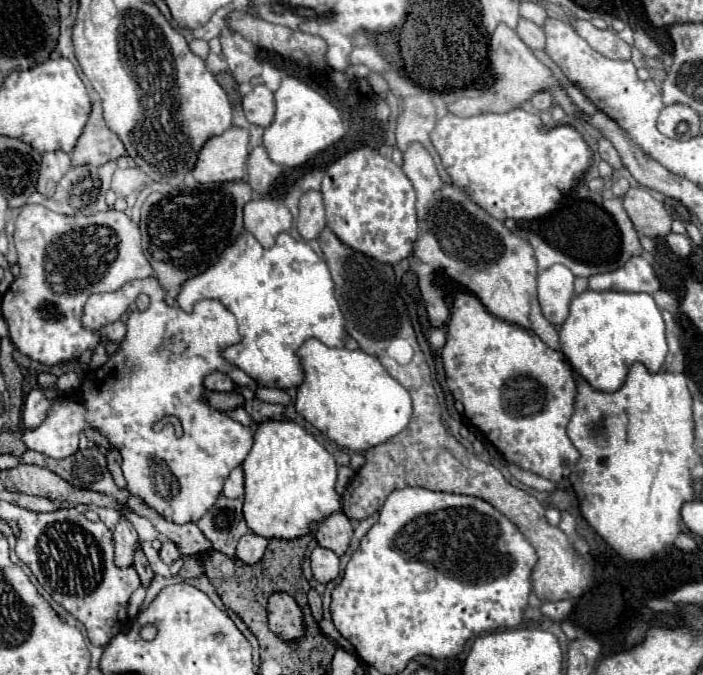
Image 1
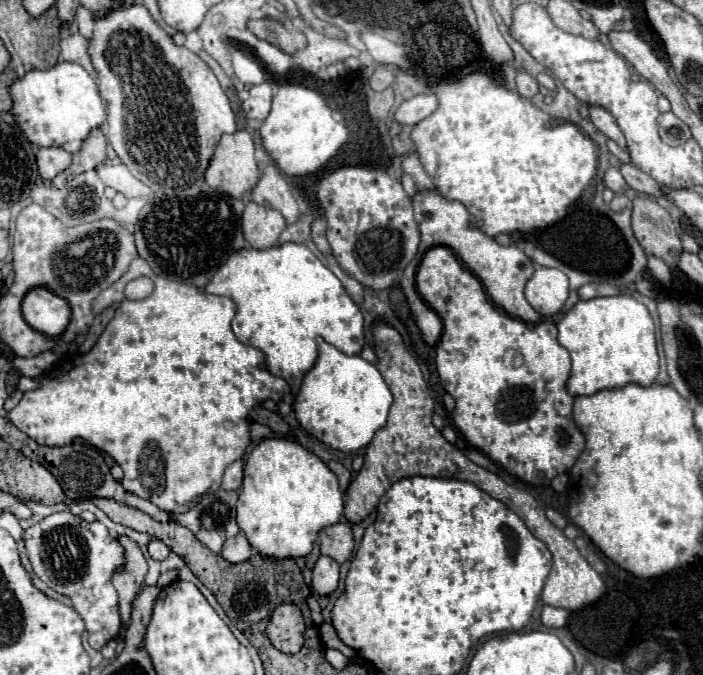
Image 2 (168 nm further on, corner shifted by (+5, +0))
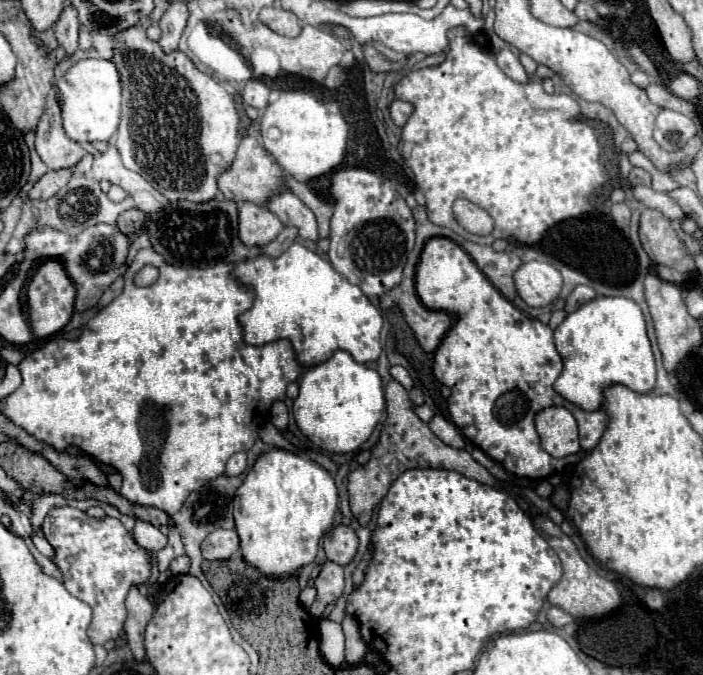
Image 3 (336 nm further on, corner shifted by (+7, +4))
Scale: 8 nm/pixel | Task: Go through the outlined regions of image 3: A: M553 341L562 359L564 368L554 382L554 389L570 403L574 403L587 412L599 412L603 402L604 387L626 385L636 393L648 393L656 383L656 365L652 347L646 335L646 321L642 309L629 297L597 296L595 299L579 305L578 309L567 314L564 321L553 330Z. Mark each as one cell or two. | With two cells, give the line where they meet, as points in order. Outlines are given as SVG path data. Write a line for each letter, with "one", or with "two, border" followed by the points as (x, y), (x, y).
A: one

